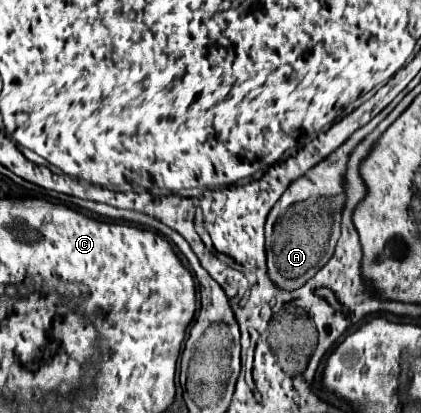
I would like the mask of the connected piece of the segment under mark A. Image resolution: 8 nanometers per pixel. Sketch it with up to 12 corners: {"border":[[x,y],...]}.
{"border":[[355,145],[295,179],[265,221],[267,275],[303,287],[333,255]]}

